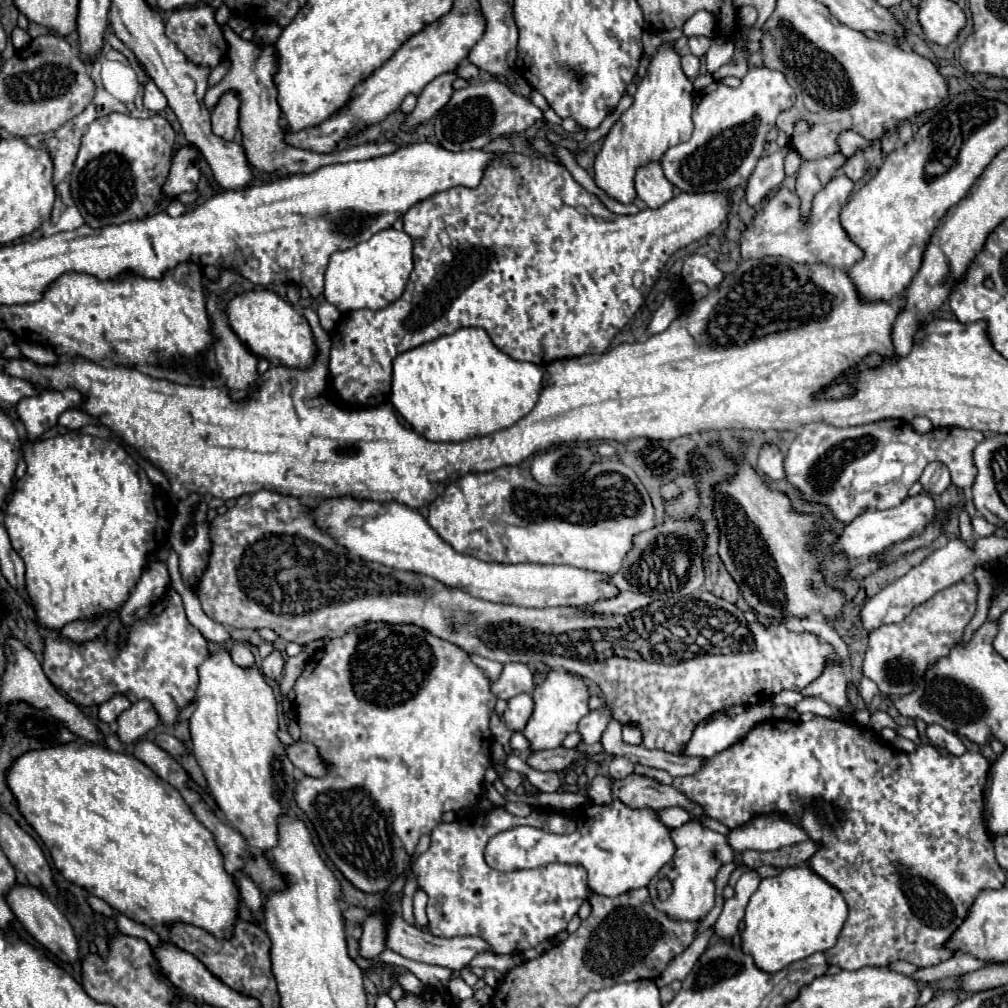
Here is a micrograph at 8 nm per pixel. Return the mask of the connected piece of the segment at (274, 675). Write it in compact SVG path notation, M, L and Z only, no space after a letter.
M272 652L268 658L264 658L264 662L262 662L262 674L266 678L278 680L282 676L282 670L284 670L284 658L282 658L280 652Z

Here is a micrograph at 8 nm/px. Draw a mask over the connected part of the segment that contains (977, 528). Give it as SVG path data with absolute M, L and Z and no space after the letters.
M974 516L972 518L972 528L976 536L990 536L996 528L992 528L992 524L988 524L982 516Z

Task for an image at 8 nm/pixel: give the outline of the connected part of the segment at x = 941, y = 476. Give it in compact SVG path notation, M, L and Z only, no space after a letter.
M932 462L922 472L920 484L922 484L924 492L928 492L930 496L938 496L950 486L950 472L948 472L948 468L944 464Z

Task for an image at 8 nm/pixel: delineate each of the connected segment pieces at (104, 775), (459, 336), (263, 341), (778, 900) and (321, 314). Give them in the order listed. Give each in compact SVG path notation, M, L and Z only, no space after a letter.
M68 742L68 744L52 746L52 748L30 750L30 752L24 752L22 756L18 756L6 772L6 784L18 802L20 814L26 818L26 822L36 830L40 840L46 844L46 848L50 850L50 856L54 860L54 866L58 868L58 872L66 880L86 888L92 896L102 898L114 910L122 912L124 916L132 918L134 922L140 922L144 926L156 926L156 924L168 924L168 922L186 922L186 924L194 924L198 928L204 928L204 930L212 932L214 936L228 936L228 932L238 916L238 892L236 892L232 878L224 870L222 854L214 844L214 836L212 836L212 832L208 832L208 828L204 828L196 820L196 816L190 812L190 808L184 802L184 798L180 796L180 792L176 792L176 788L172 788L168 782L164 782L160 776L156 776L144 762L140 762L138 758L128 756L128 754L112 752L104 746L94 746L88 742Z
M460 328L454 334L398 354L392 372L390 402L424 438L462 442L510 428L538 402L544 368L518 362L500 352L482 328Z
M250 290L234 296L226 304L226 316L230 328L240 338L240 342L254 352L258 358L266 358L272 366L306 368L314 360L314 338L304 316L292 308L286 300L278 298L270 290Z
M808 866L784 868L774 878L764 878L746 906L742 952L754 958L764 972L780 972L786 966L808 958L814 952L826 952L836 944L848 906L842 894L826 880L816 876Z
M322 302L316 312L318 312L318 318L320 318L320 326L322 326L324 330L328 330L328 332L330 332L330 330L336 326L336 322L340 320L340 312L338 312L332 304L328 304L328 302Z

